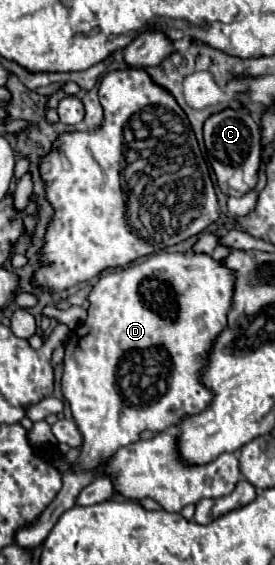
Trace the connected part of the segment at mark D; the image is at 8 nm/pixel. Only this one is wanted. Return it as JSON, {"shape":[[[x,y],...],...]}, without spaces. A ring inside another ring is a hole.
{"shape":[[[193,250],[171,252],[157,262],[153,254],[141,264],[99,276],[97,284],[89,292],[87,320],[71,332],[75,338],[67,340],[61,380],[63,396],[69,402],[85,444],[79,458],[62,475],[63,488],[57,498],[49,504],[49,508],[45,508],[35,524],[17,532],[17,544],[23,548],[39,546],[59,516],[75,506],[79,492],[103,472],[103,466],[115,456],[119,448],[137,442],[141,432],[165,432],[167,428],[175,428],[185,418],[203,412],[213,402],[213,390],[203,384],[203,374],[207,370],[215,338],[227,326],[235,278],[235,272],[229,270],[223,260],[215,260],[211,254]]]}

